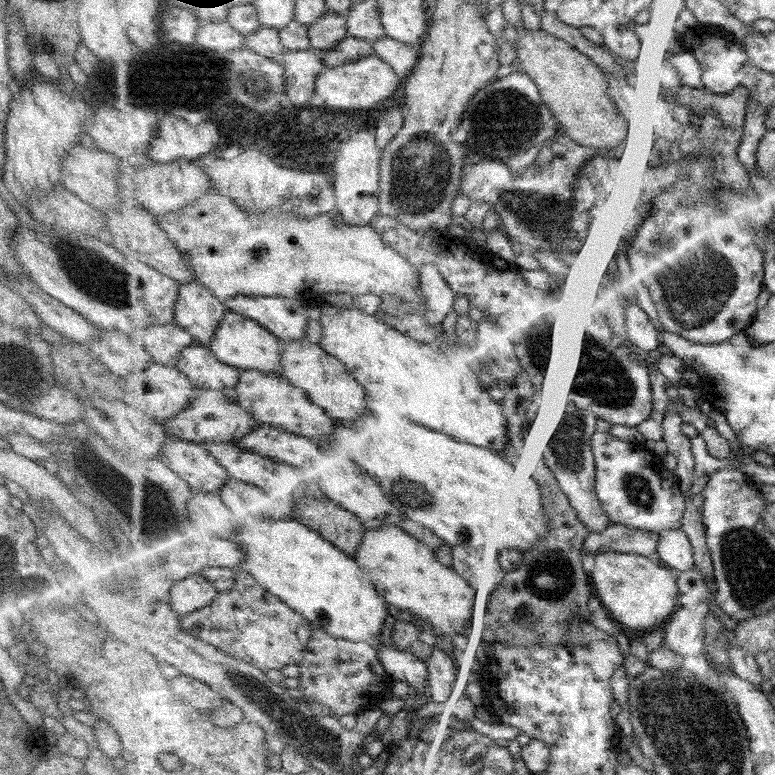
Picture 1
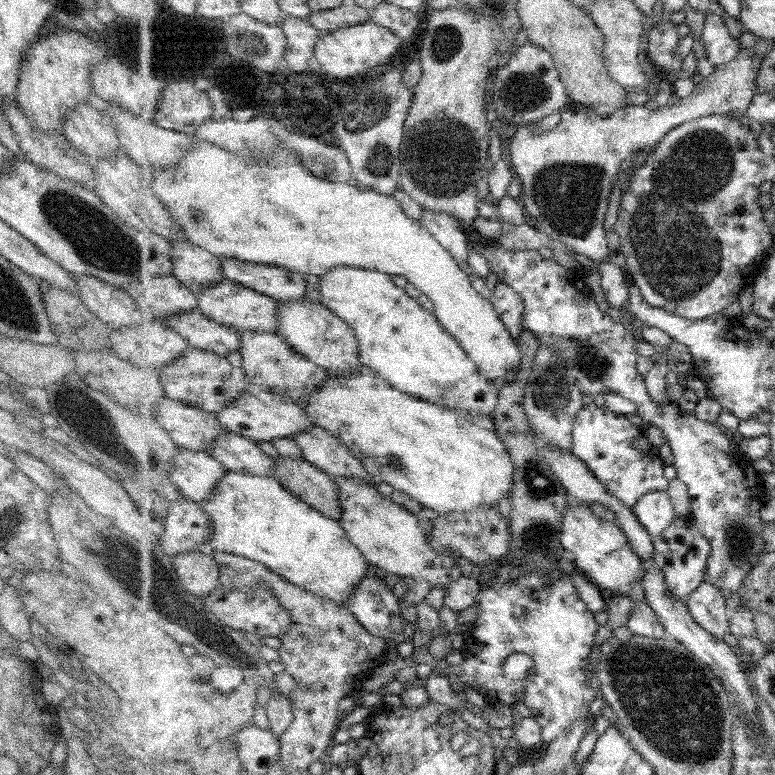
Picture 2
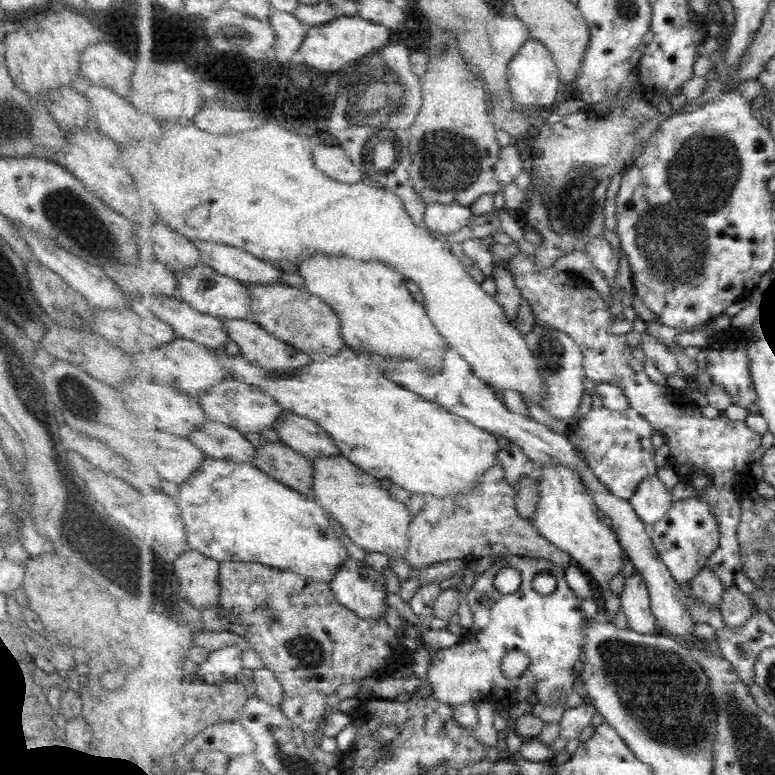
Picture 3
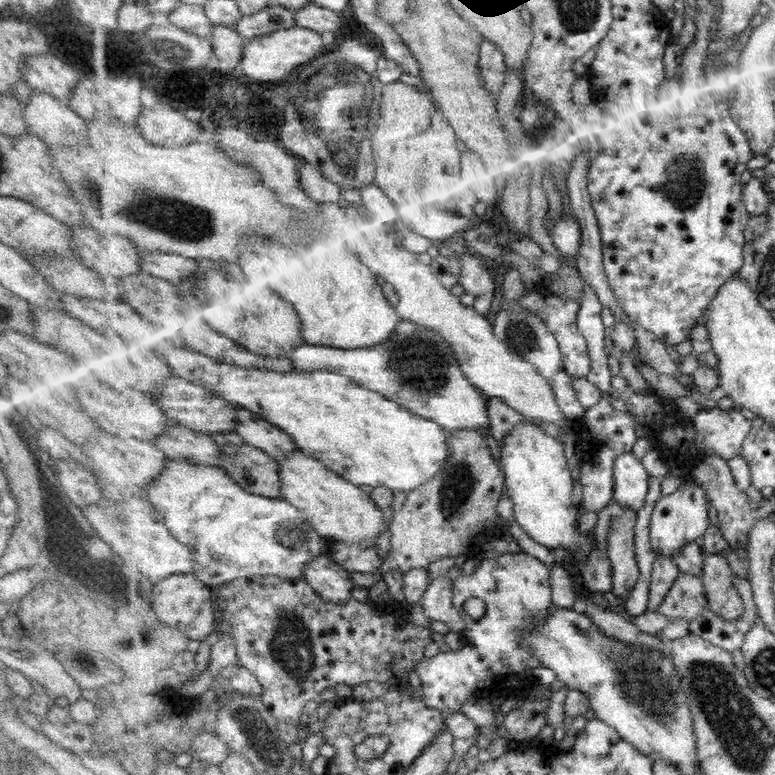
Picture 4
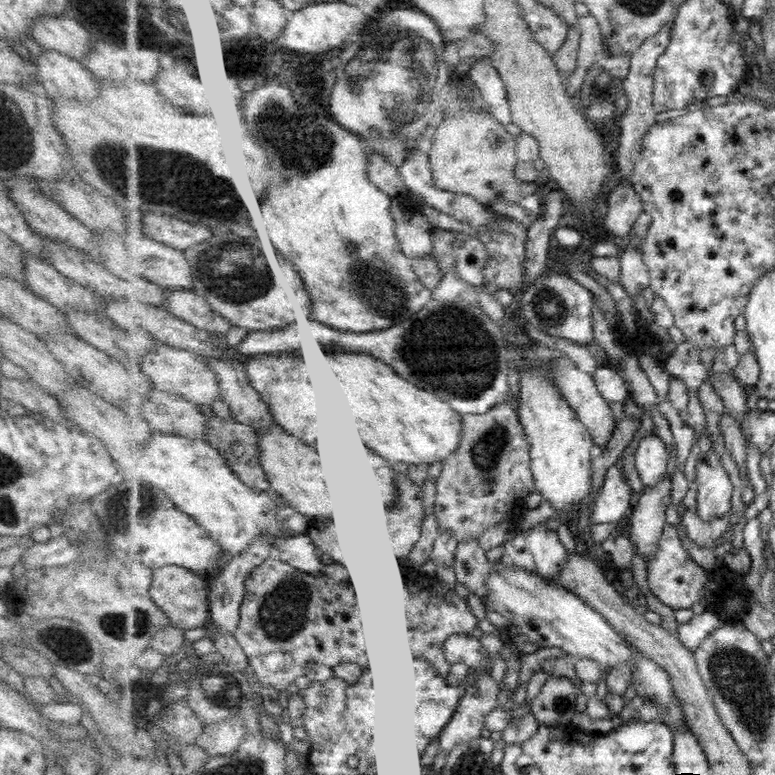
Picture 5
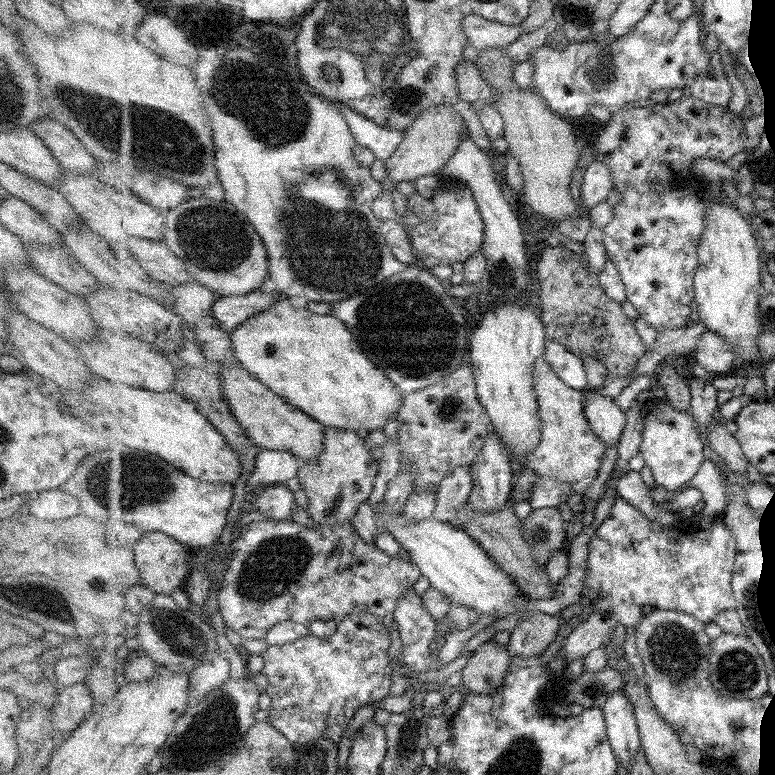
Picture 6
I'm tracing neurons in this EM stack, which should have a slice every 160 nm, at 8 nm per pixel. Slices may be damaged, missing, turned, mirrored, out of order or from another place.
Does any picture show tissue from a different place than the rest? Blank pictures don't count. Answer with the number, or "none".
none

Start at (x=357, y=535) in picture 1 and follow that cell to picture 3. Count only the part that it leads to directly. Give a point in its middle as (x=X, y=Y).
(x=296, y=471)

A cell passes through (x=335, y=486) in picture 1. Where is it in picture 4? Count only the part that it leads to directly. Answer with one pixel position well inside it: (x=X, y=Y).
(x=255, y=432)

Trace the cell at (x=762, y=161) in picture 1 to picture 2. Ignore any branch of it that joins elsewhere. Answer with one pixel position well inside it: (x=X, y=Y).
(x=773, y=107)

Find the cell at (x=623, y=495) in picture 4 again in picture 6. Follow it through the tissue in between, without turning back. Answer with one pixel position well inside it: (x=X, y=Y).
(x=608, y=420)

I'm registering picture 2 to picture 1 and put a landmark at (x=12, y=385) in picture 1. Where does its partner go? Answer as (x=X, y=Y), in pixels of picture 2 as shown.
(x=19, y=354)

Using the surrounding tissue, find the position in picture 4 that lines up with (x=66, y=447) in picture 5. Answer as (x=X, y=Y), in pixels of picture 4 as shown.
(x=56, y=468)

